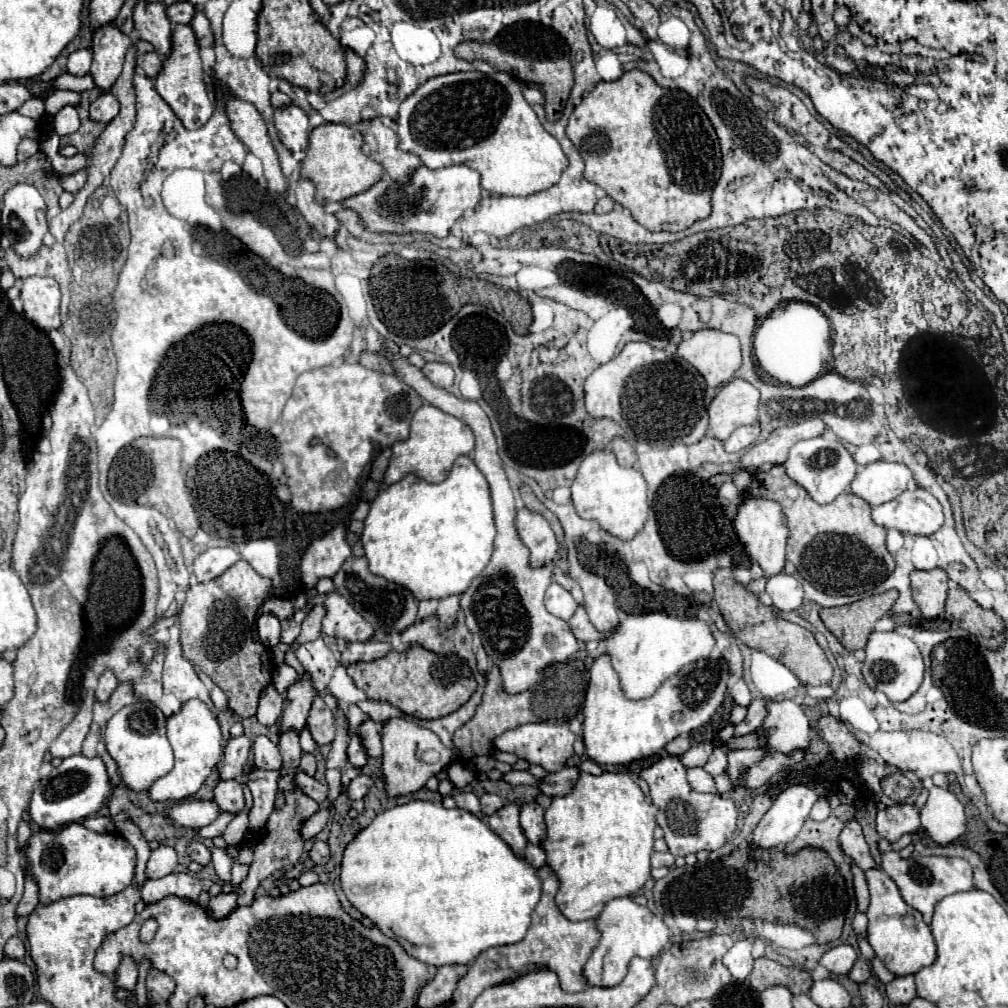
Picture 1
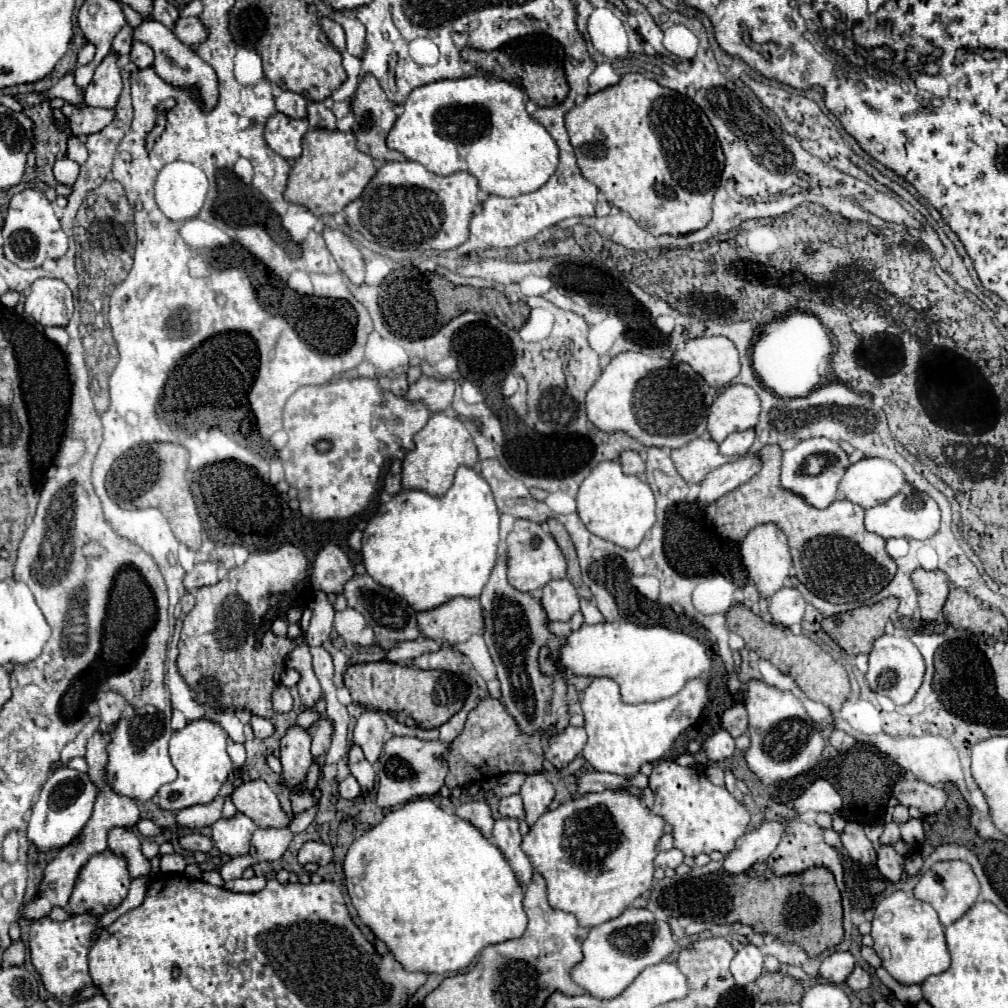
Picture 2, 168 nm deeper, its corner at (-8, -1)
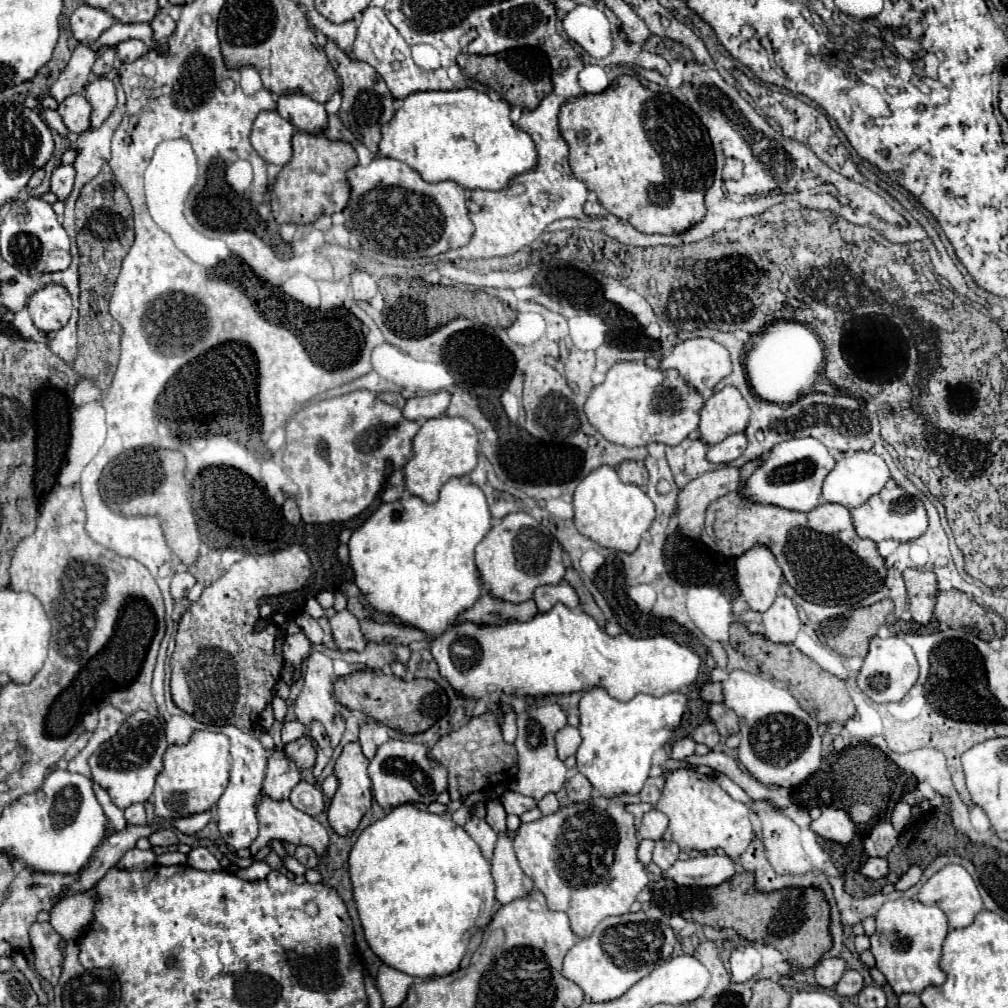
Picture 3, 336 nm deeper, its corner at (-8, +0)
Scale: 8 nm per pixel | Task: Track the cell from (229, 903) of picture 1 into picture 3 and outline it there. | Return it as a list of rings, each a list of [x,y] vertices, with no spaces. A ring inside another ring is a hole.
[[[254,861],[250,867],[240,869],[236,875],[238,875],[240,879],[244,879],[244,881],[262,881],[262,879],[268,877],[270,871],[272,871],[272,869],[270,869],[264,861]]]

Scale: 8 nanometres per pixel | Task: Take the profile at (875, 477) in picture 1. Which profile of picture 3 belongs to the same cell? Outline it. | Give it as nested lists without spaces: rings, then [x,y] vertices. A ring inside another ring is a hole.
[[[858,451],[858,453],[846,455],[844,459],[840,459],[836,463],[836,467],[830,471],[828,479],[824,481],[822,497],[830,503],[840,503],[840,505],[846,505],[848,509],[856,509],[856,507],[864,505],[872,495],[878,495],[886,487],[888,481],[890,481],[890,469],[888,469],[886,461],[874,453]]]

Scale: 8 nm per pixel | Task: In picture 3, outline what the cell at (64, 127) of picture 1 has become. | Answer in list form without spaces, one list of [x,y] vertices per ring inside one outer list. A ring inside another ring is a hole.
[[[86,3],[80,5],[70,17],[72,35],[85,45],[90,44],[90,41],[94,41],[94,39],[98,39],[98,35],[114,23],[116,23],[114,15],[110,15],[108,11],[104,11],[100,7],[92,7]]]

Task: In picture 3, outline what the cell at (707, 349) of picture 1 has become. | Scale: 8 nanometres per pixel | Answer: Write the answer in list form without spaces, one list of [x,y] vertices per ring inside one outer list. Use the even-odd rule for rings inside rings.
[[[688,339],[660,361],[660,369],[678,369],[692,387],[710,397],[716,383],[732,373],[732,361],[728,349],[714,339]]]

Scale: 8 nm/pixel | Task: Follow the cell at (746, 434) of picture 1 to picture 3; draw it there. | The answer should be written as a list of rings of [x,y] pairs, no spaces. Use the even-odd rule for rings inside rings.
[[[734,433],[734,435],[728,435],[722,443],[718,445],[712,445],[708,449],[708,459],[712,463],[732,463],[734,459],[738,459],[746,449],[746,435],[744,433]]]

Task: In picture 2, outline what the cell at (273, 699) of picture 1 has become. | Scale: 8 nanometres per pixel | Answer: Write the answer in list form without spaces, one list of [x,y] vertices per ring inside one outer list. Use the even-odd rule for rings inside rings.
[[[278,686],[272,694],[272,704],[274,704],[274,712],[290,712],[292,708],[292,696],[288,692],[286,686]]]

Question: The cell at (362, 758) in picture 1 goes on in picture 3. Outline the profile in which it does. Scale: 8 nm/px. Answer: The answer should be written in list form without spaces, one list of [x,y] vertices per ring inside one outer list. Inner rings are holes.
[[[348,743],[342,751],[342,755],[338,757],[336,761],[336,775],[340,779],[340,787],[336,791],[336,795],[332,797],[330,801],[330,807],[328,807],[328,821],[332,825],[332,829],[338,833],[338,835],[350,835],[360,819],[364,817],[364,813],[370,809],[372,805],[372,781],[368,777],[368,759],[364,757],[362,749],[360,749],[360,743]]]

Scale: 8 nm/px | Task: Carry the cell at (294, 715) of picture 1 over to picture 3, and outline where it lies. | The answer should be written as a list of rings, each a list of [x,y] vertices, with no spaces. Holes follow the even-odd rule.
[[[284,749],[276,751],[268,759],[268,771],[262,791],[272,799],[288,799],[294,785],[300,781],[300,769],[286,755]]]

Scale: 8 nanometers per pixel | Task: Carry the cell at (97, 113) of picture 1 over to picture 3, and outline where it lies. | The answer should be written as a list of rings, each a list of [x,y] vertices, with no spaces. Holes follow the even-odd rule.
[[[72,95],[72,97],[64,99],[58,107],[58,113],[62,115],[64,125],[72,133],[84,133],[90,129],[92,105],[82,95]]]

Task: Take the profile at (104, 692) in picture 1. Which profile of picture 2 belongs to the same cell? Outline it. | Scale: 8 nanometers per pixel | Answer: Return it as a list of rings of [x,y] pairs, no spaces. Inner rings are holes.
[[[100,692],[96,700],[100,706],[100,728],[98,728],[98,732],[104,734],[104,732],[110,732],[118,724],[126,700],[116,692]]]

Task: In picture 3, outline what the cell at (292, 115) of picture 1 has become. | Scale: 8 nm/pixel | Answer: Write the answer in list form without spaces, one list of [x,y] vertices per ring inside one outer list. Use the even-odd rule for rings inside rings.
[[[262,111],[252,127],[252,147],[272,165],[286,165],[292,157],[292,135],[296,127],[276,111]]]

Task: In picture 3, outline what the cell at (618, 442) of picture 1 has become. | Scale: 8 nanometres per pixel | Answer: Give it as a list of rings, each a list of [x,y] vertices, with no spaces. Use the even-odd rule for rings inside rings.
[[[624,461],[618,467],[618,475],[624,483],[636,483],[638,487],[644,487],[648,483],[648,471],[638,461]]]

